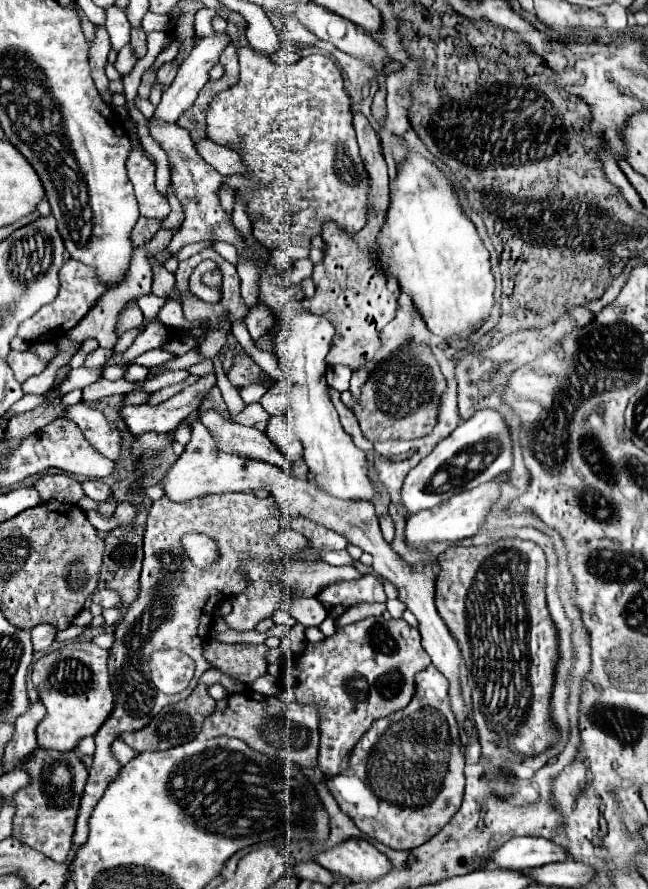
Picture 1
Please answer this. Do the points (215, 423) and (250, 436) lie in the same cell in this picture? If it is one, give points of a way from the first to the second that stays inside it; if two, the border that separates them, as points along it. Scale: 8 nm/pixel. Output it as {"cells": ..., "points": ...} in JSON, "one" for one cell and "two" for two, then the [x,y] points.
{"cells":"one","points":[[227,429]]}

